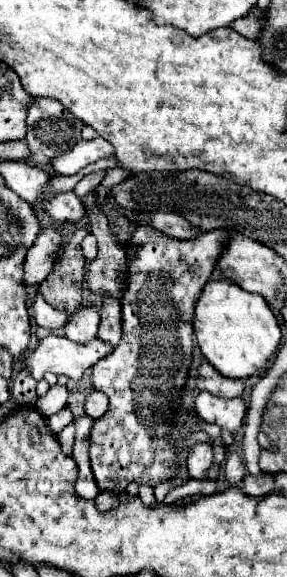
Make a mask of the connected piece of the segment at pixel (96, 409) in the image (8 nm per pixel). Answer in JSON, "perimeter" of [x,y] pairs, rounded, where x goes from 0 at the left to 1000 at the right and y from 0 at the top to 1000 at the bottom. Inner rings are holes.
{"perimeter":[[[317,679],[303,690],[310,690],[310,693],[296,697],[296,718],[317,721],[324,728],[338,728],[338,724],[359,721],[366,711],[373,711],[373,697],[359,700],[366,686],[359,686],[352,679]]]}

